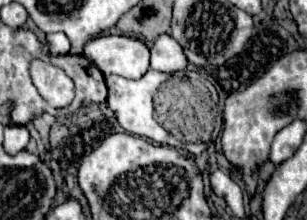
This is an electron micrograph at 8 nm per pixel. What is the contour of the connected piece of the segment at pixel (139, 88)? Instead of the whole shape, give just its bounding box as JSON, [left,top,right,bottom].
[106,70,190,148]

